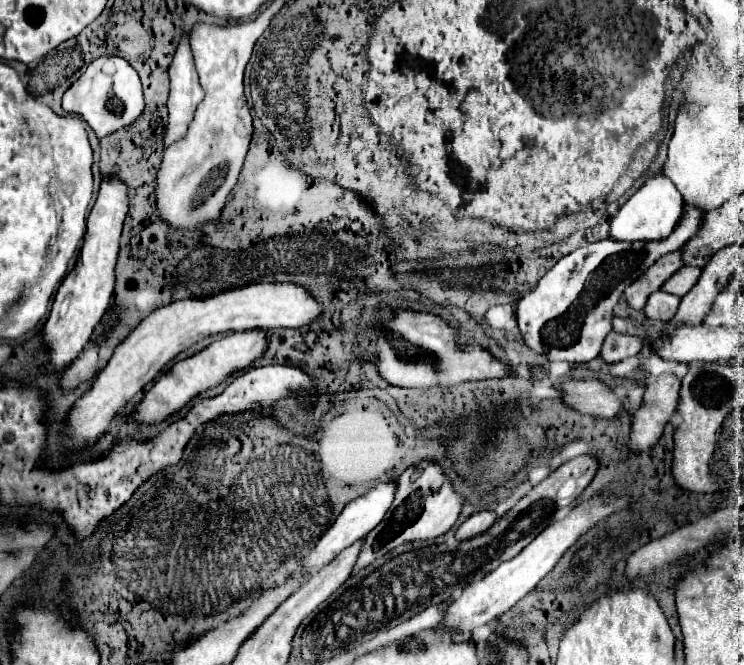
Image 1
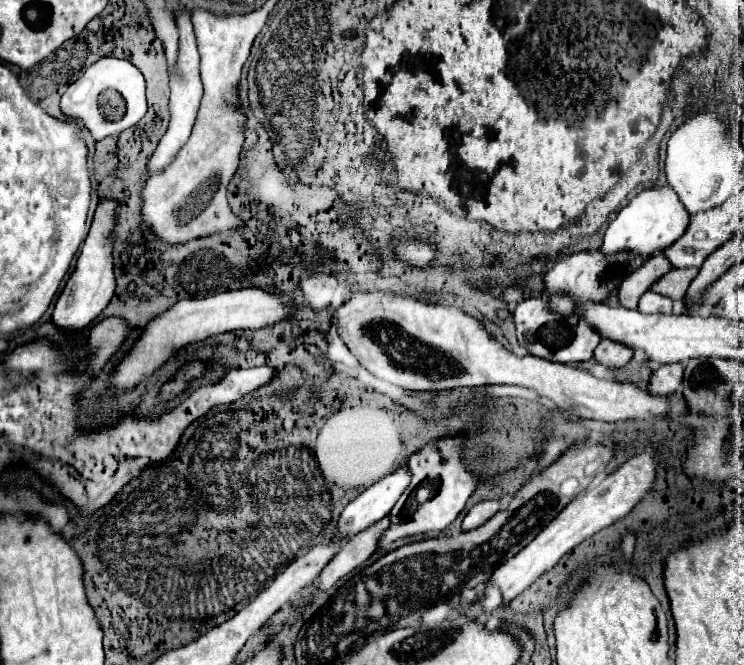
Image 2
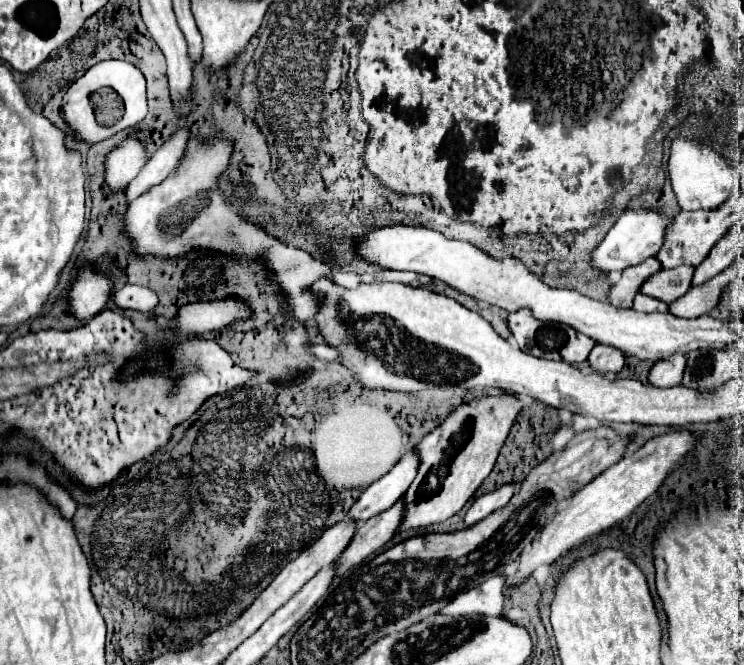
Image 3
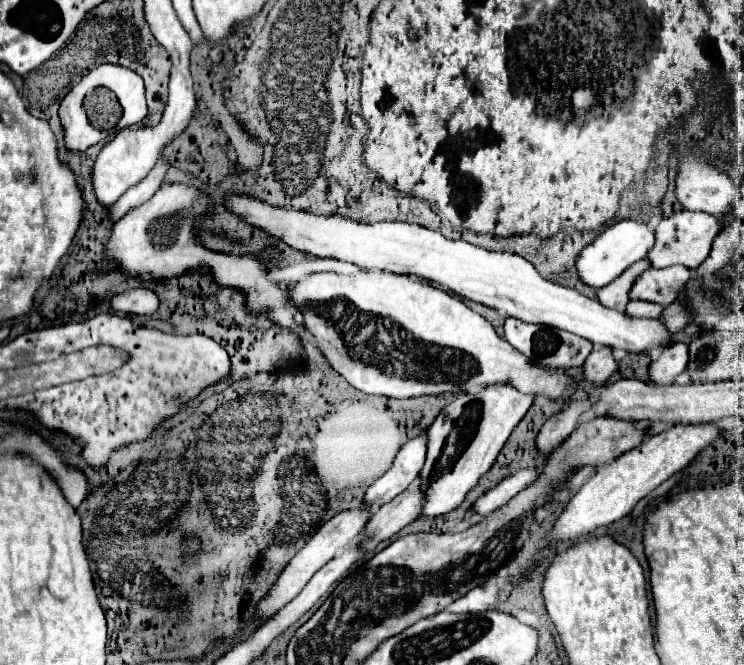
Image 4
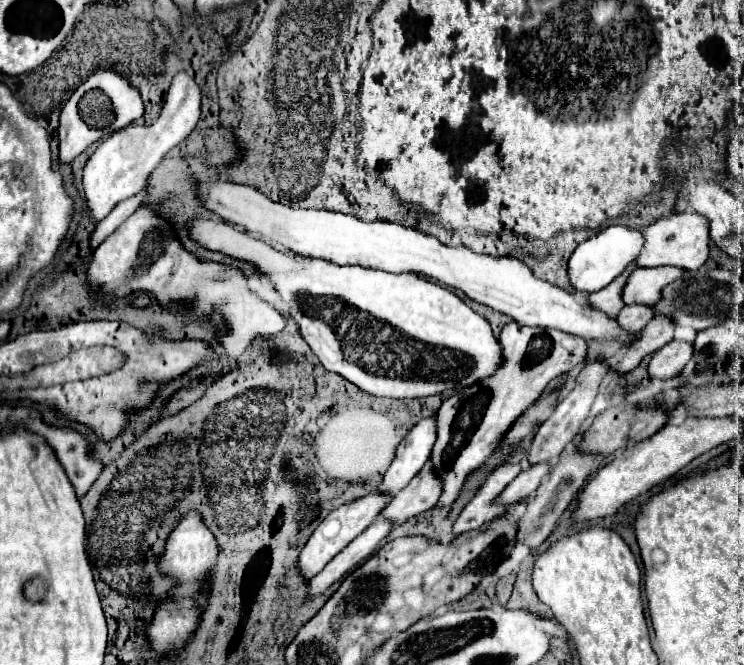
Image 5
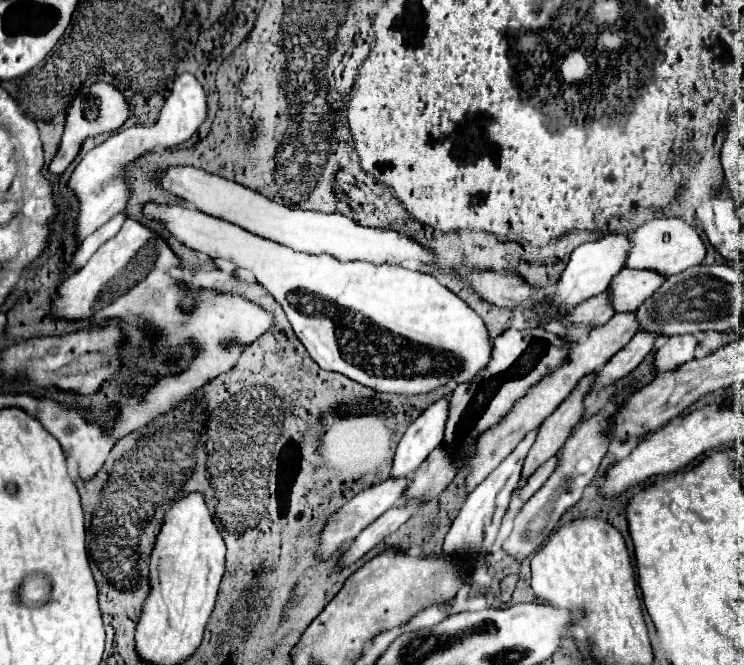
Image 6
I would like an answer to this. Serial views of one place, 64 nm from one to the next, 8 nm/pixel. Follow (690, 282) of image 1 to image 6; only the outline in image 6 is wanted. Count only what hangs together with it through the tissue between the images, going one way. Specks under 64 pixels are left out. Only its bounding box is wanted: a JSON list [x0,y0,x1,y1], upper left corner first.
[608,268,666,312]

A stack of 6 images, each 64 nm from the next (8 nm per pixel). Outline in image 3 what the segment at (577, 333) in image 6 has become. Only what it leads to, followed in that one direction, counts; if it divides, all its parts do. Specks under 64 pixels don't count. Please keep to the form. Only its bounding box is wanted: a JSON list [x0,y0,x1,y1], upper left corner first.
[610,258,662,308]

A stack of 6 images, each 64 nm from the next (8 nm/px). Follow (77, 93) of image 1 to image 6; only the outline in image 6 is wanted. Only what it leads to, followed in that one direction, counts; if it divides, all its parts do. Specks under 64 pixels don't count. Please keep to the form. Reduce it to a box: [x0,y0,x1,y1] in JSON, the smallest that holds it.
[50,82,134,174]

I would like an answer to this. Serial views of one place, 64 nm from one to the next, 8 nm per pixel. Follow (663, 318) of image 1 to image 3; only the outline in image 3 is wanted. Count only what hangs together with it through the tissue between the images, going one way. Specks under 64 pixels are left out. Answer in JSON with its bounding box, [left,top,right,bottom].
[632,294,668,312]

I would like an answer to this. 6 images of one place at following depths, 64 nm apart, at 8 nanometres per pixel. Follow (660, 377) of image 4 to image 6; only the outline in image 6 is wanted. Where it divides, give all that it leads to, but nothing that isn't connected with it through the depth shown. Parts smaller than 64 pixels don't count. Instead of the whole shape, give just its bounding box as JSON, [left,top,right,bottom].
[654,334,698,372]

